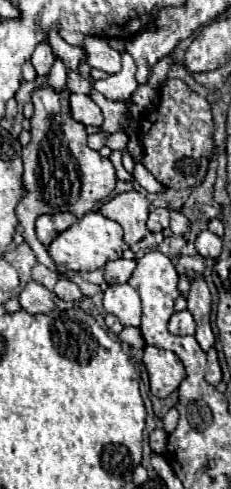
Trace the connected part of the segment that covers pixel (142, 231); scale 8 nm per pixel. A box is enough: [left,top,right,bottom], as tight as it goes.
[101,191,149,245]

